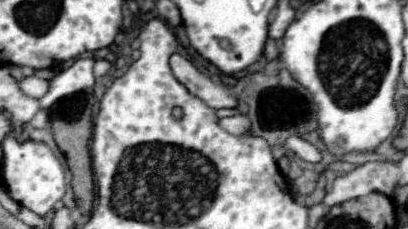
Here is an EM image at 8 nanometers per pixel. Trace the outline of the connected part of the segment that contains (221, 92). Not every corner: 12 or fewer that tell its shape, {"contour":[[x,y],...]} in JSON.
{"contour":[[174,53],[174,77],[212,109],[236,107],[236,97]]}

